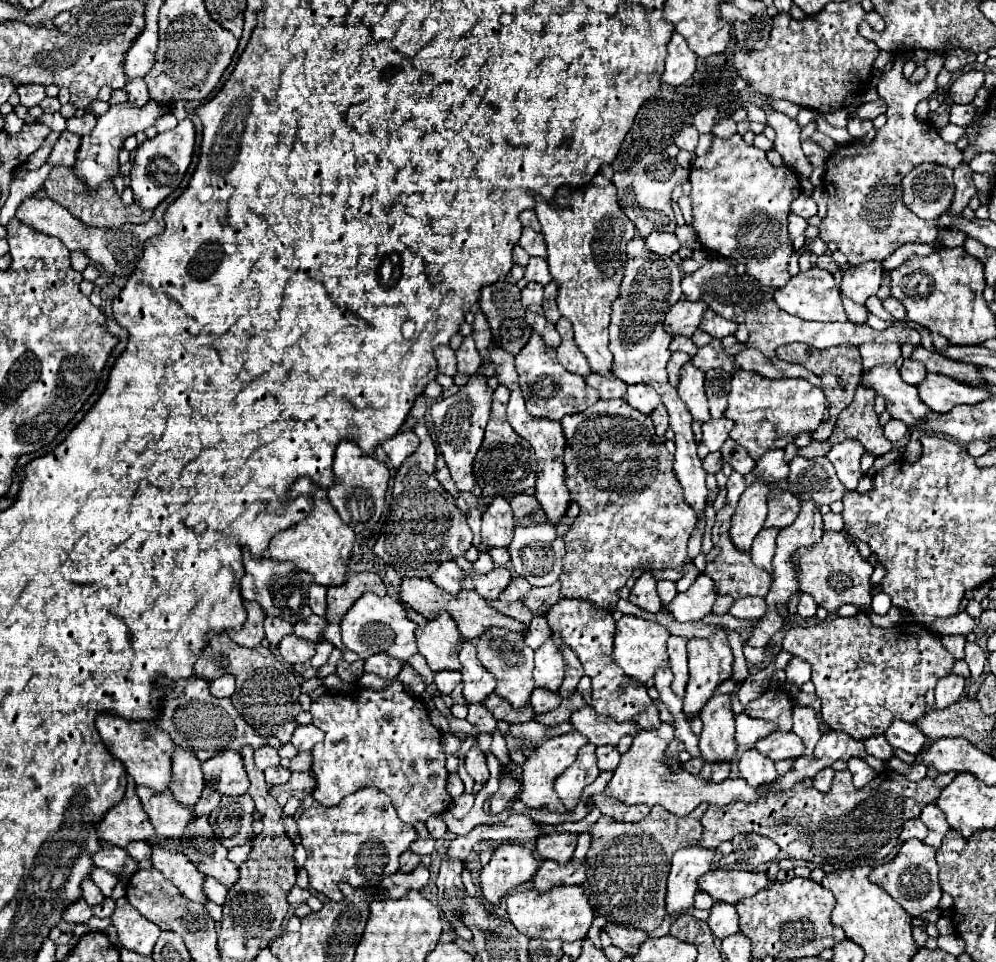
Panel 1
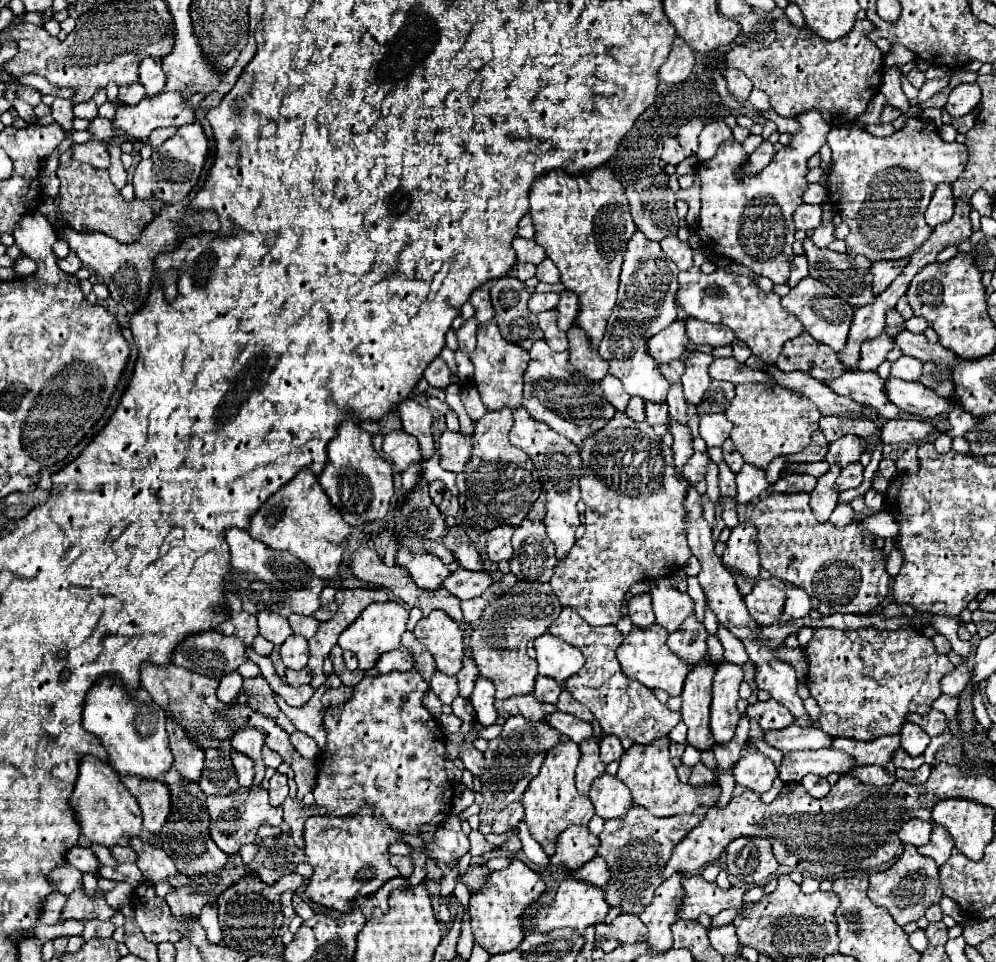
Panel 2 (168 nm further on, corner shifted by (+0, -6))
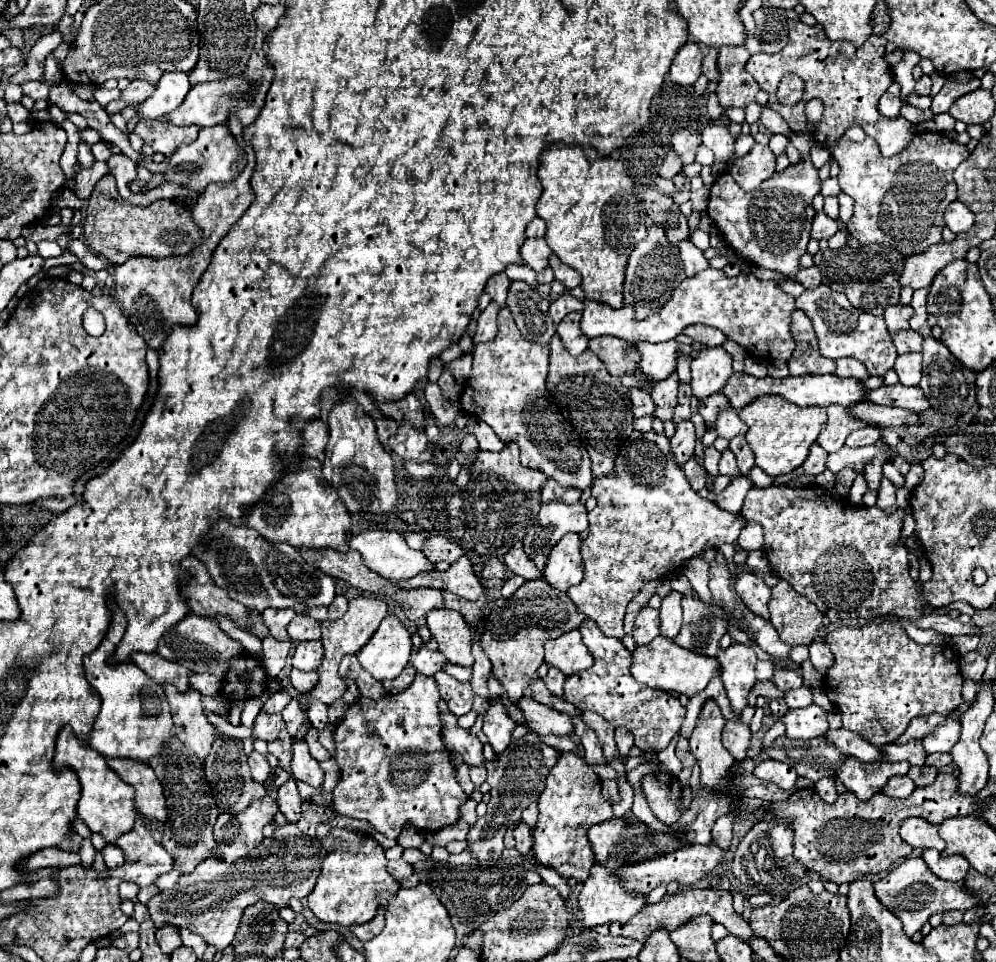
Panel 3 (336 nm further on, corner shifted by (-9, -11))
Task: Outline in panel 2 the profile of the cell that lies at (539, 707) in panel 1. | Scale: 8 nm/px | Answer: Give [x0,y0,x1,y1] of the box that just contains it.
[535,675,561,703]

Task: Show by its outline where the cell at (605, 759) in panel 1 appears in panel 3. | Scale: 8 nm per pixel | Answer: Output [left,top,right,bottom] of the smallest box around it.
[616,728,634,758]

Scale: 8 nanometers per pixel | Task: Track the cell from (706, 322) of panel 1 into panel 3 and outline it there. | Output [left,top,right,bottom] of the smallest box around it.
[684,324,728,346]

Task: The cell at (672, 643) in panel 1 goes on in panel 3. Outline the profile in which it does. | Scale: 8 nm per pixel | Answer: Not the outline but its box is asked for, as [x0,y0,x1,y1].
[674,596,726,656]

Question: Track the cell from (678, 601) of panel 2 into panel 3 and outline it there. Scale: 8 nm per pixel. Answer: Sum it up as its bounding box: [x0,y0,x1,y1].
[660,592,682,638]

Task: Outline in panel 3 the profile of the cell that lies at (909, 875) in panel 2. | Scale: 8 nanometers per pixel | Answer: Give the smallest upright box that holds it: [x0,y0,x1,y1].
[874,856,976,936]

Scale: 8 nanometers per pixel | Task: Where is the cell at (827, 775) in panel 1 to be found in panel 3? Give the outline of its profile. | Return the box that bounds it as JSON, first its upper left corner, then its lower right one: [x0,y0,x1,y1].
[814,778,838,804]

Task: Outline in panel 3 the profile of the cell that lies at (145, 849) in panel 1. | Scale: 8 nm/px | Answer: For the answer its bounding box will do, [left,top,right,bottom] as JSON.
[102,844,124,868]

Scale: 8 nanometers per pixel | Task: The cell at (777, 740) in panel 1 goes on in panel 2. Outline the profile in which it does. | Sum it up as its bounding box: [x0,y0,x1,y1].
[783,749,857,783]

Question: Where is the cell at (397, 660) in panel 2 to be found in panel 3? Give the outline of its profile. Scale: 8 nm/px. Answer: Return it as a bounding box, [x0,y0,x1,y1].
[410,648,448,676]

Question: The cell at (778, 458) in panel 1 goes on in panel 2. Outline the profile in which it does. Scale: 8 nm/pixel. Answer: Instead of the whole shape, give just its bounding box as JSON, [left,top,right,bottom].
[735,463,769,503]

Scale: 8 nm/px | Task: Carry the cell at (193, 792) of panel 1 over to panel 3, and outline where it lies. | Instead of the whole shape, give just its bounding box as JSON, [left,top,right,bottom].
[164,686,216,758]

